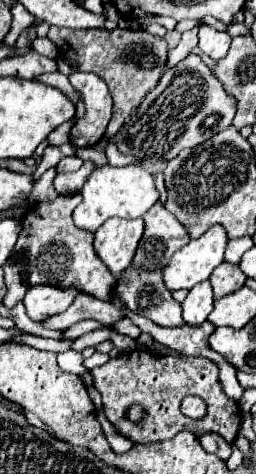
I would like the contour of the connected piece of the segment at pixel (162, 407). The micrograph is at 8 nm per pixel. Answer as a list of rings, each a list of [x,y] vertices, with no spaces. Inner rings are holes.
[[[134,350],[130,354],[122,354],[120,358],[108,360],[104,366],[94,368],[92,372],[94,388],[102,396],[104,414],[118,430],[118,434],[132,440],[132,444],[160,442],[166,438],[174,438],[180,430],[190,430],[192,434],[216,432],[226,442],[234,442],[238,434],[238,404],[232,398],[224,396],[222,384],[218,380],[218,366],[206,358],[188,358],[188,356],[154,356],[148,350]],[[196,394],[202,396],[208,404],[208,414],[202,420],[186,418],[180,412],[180,402],[184,396]],[[142,404],[146,408],[142,426],[134,426],[126,418],[126,406]]]

